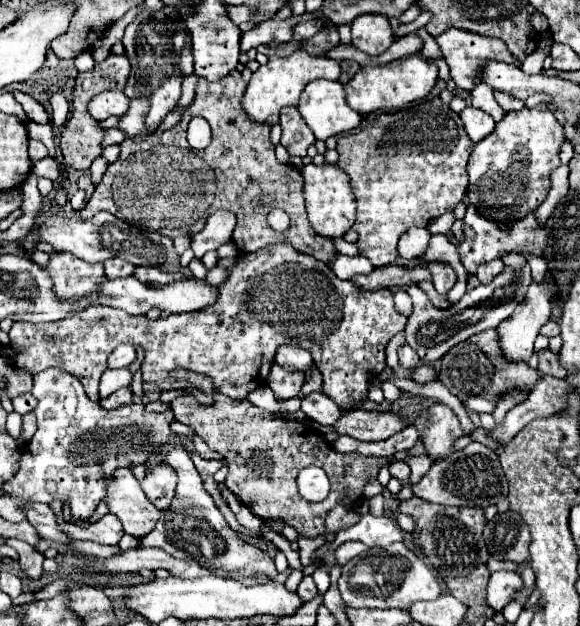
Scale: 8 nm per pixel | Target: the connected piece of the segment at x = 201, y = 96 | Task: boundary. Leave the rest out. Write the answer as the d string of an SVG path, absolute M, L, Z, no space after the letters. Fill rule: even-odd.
M232 70L230 74L226 74L226 78L220 78L216 82L208 82L200 78L194 102L190 104L190 108L184 112L184 118L174 128L152 134L152 136L144 136L144 138L126 138L120 144L122 150L120 150L118 160L108 166L108 170L102 176L102 182L96 186L92 198L84 206L84 218L92 218L96 212L108 210L130 224L136 224L136 226L150 224L150 230L156 230L156 232L166 230L166 236L176 238L176 236L184 236L184 234L192 236L200 232L208 216L224 208L224 210L234 212L238 218L238 224L232 234L232 242L240 250L254 252L276 242L288 242L296 250L308 252L314 258L330 264L332 258L336 256L336 250L334 250L332 240L316 234L308 222L304 194L302 194L304 178L292 164L282 164L276 160L274 144L270 144L270 126L256 124L248 118L248 114L244 114L244 108L242 108L244 90L246 90L246 82L242 80L242 74L238 70ZM192 116L202 116L204 120L208 120L212 128L212 142L206 150L200 150L200 152L190 150L186 144L186 126ZM266 192L272 194L273 201L270 206L283 209L290 216L290 228L285 232L276 232L266 224L268 208L260 206L260 194L266 194Z

